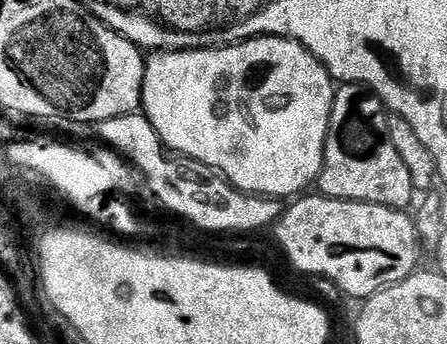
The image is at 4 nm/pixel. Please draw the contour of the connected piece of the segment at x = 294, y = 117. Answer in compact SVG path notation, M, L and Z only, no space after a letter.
M255 36L220 48L154 51L145 62L141 108L170 153L198 160L193 162L220 174L240 192L293 198L304 193L308 184L318 183L334 91L333 77L299 42L288 36Z

